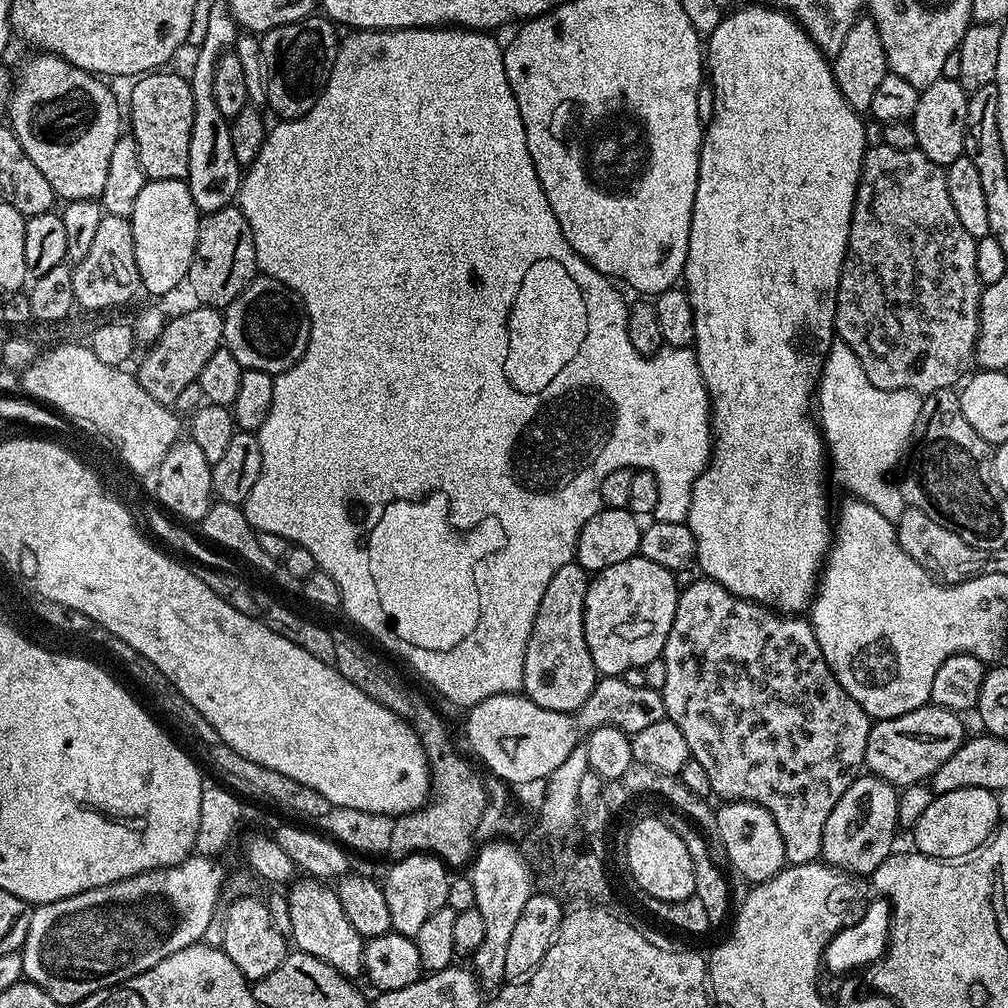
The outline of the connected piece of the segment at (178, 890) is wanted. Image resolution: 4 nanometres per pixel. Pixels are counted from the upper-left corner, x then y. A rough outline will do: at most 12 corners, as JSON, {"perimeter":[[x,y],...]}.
{"perimeter":[[193,854],[33,907],[58,1006],[201,943],[224,876]]}

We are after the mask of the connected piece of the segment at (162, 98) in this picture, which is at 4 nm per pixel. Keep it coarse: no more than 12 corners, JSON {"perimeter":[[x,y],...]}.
{"perimeter":[[137,79],[126,120],[148,180],[184,180],[194,126],[191,83]]}

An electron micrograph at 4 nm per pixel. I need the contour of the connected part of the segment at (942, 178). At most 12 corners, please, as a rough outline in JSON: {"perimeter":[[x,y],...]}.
{"perimeter":[[865,151],[836,336],[891,392],[974,364],[982,285],[946,171]]}

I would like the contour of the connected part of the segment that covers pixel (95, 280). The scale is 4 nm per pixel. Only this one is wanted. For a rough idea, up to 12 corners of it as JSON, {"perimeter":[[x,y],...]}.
{"perimeter":[[101,215],[72,268],[82,309],[141,291],[129,217]]}

